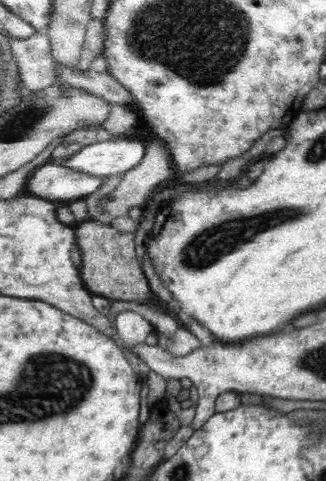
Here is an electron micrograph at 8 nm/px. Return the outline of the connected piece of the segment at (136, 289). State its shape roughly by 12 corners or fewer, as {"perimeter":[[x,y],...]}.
{"perimeter":[[76,223],[86,288],[111,302],[154,295],[137,228]]}

